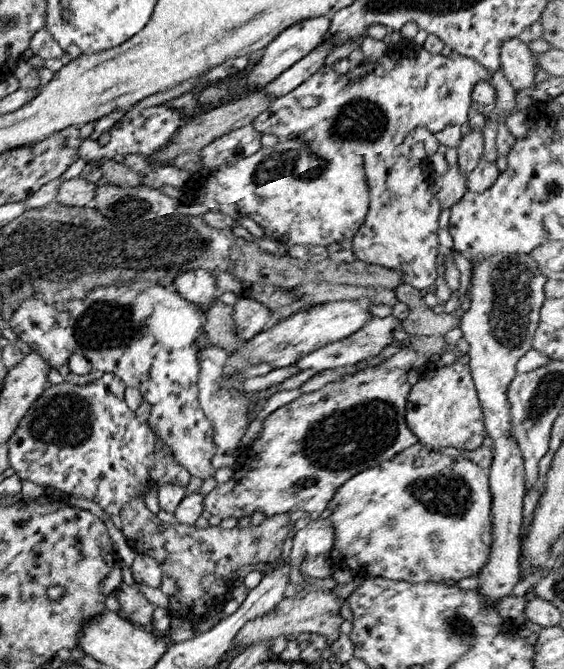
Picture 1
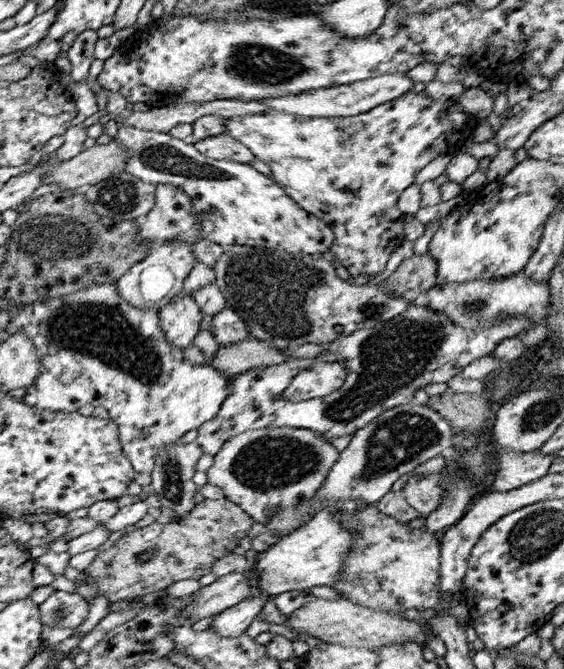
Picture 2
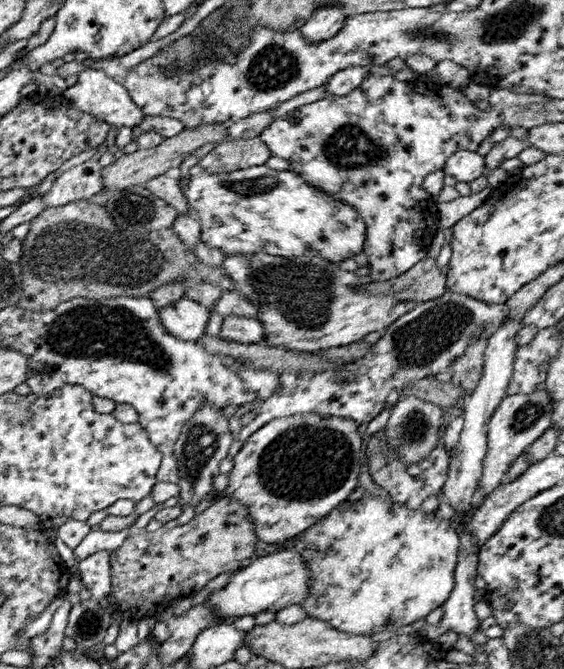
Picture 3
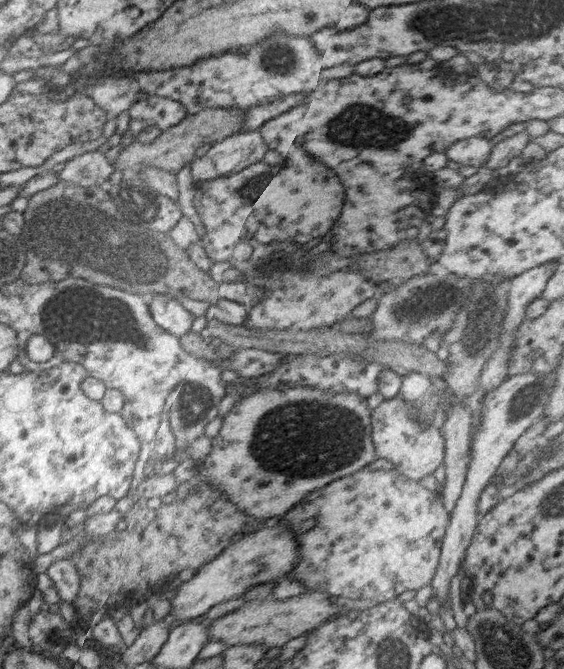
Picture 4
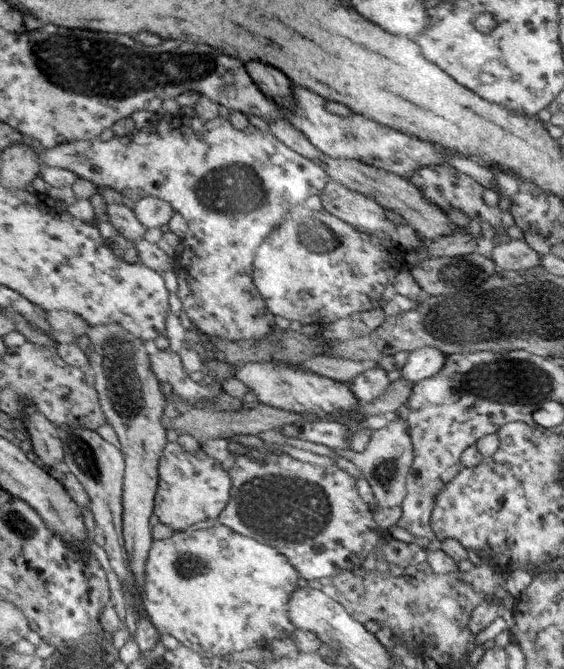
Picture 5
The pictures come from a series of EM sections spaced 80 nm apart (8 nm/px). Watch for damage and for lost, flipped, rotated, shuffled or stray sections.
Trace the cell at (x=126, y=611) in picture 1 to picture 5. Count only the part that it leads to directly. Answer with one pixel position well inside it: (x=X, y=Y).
(x=493, y=667)

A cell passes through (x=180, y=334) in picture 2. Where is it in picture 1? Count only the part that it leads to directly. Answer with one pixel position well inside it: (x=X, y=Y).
(x=197, y=286)

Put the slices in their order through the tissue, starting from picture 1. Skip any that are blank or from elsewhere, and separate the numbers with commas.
1, 5, 4, 3, 2

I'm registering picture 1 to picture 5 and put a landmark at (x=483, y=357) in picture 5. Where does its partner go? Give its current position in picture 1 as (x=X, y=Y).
(x=139, y=290)

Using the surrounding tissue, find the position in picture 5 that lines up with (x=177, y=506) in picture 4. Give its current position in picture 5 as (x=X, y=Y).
(x=386, y=569)

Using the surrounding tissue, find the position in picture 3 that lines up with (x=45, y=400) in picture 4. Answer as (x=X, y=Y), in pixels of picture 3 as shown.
(x=50, y=418)

